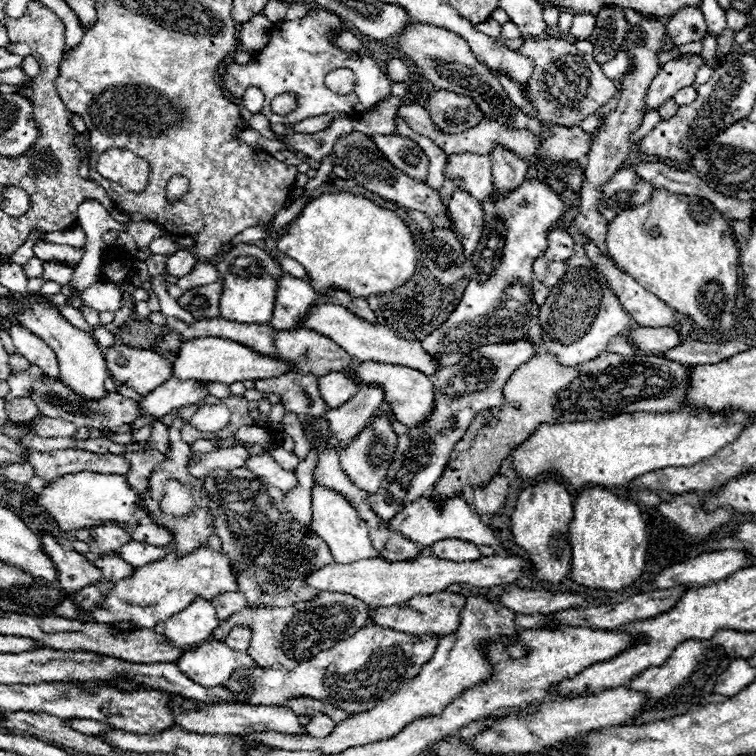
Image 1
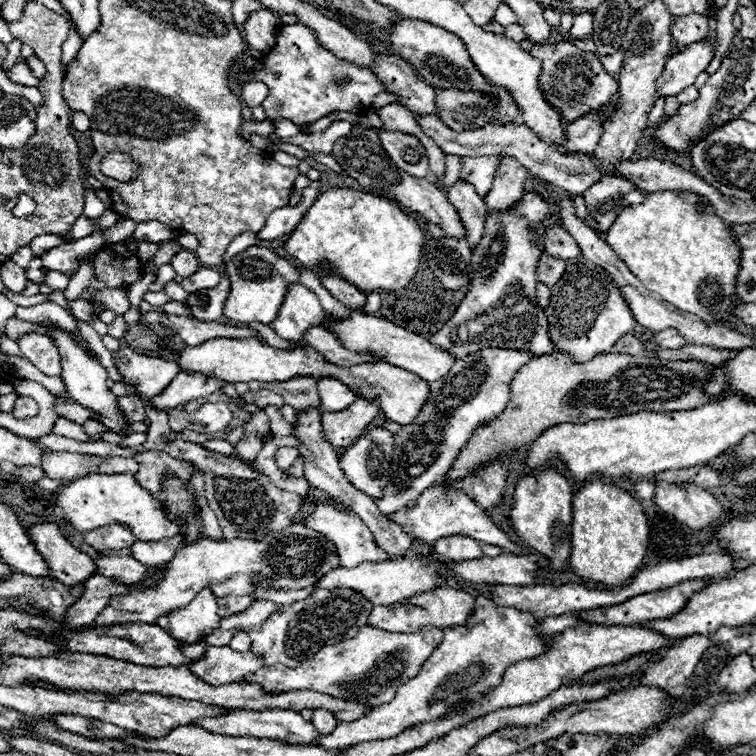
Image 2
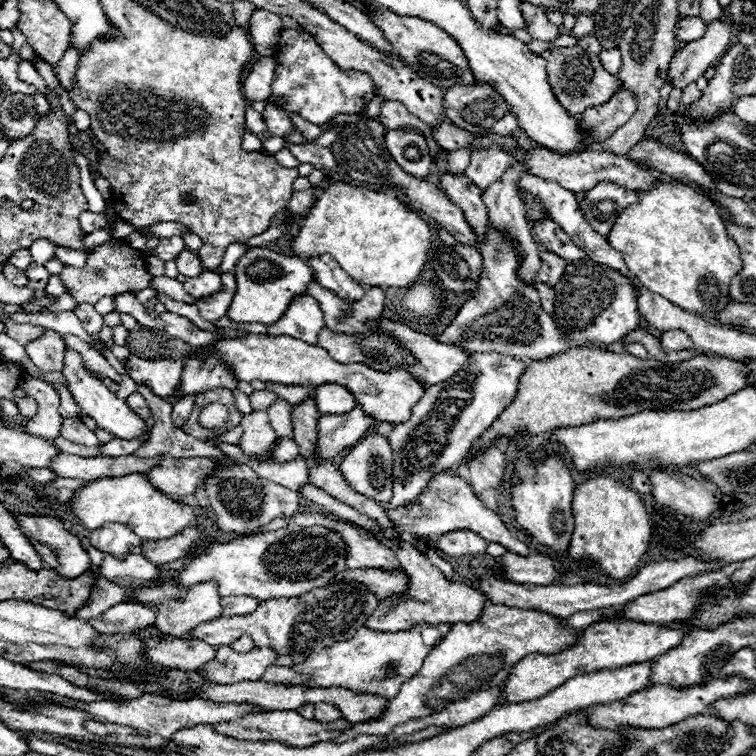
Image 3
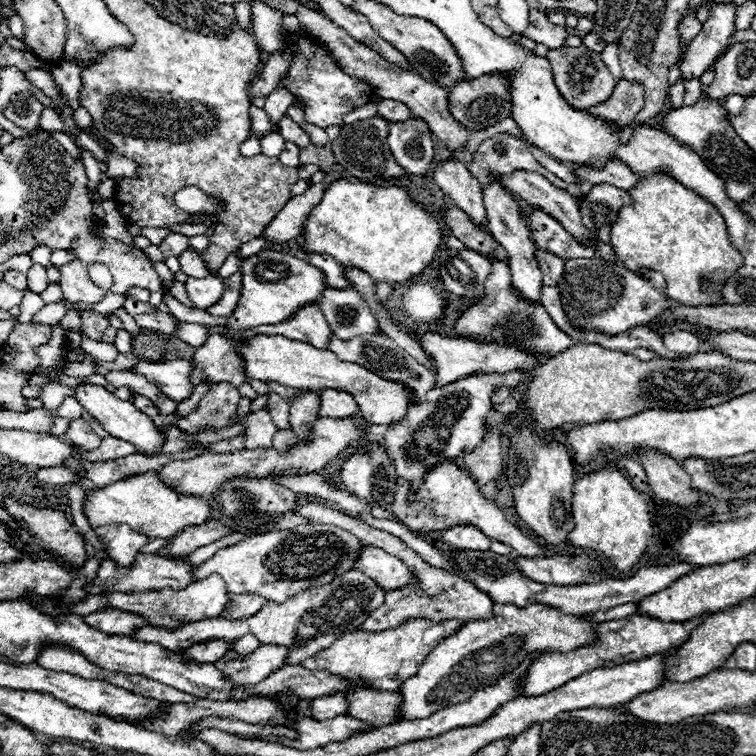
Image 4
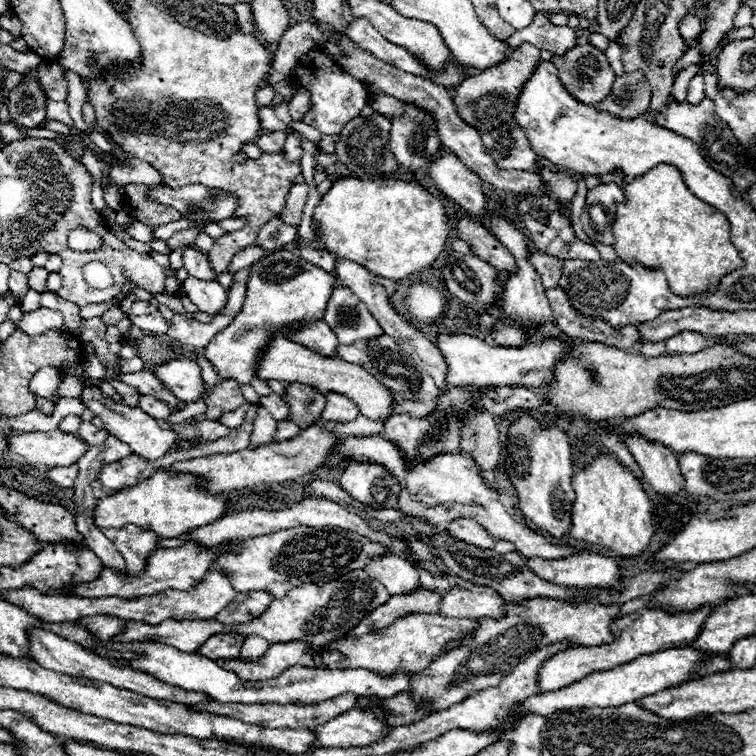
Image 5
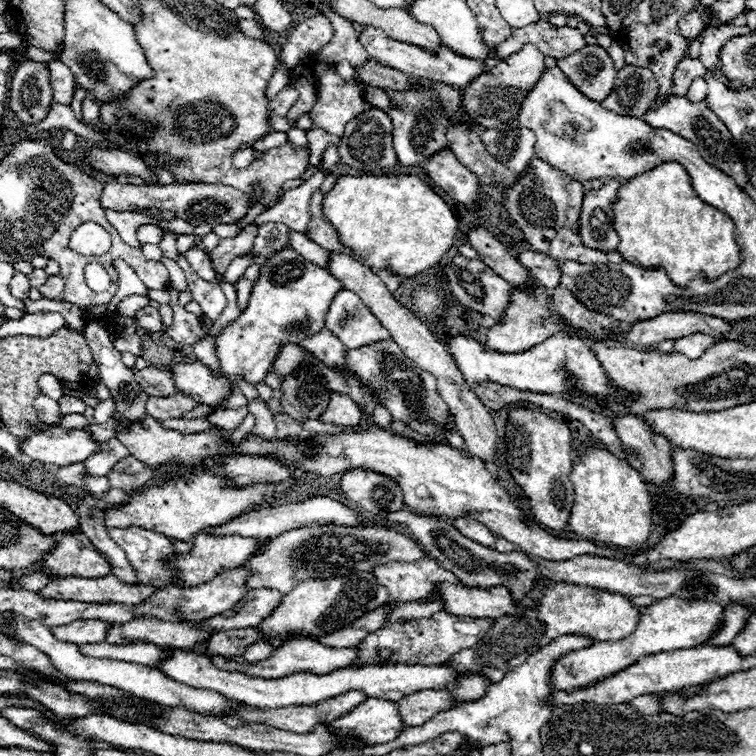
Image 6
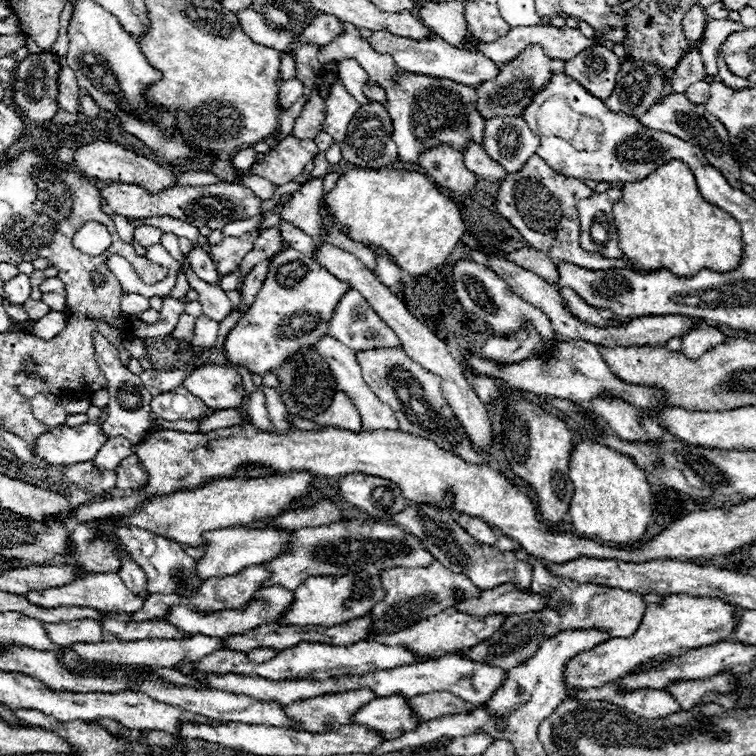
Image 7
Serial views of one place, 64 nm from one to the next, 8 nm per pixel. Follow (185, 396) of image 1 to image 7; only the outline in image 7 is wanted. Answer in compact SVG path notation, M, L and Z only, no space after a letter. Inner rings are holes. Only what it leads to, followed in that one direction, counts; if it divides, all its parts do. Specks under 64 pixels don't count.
M286 248L270 258L270 270L268 270L262 286L264 288L258 292L254 304L250 304L248 312L236 322L236 326L228 332L226 342L224 342L224 356L228 360L226 368L246 366L246 370L250 374L258 374L258 376L276 372L278 366L282 364L282 360L286 360L292 352L296 352L302 346L314 344L324 334L328 334L328 322L338 304L338 298L350 290L350 286L346 282L338 280L324 266L320 266L312 258L306 258L304 254L296 252L294 248Z

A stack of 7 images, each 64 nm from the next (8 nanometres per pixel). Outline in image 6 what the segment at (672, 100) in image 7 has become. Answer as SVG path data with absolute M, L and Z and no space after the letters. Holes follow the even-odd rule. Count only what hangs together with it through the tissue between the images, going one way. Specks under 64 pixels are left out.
M668 96L668 100L662 106L658 106L656 110L646 112L642 118L650 126L664 128L664 130L670 130L670 132L686 138L686 140L692 140L698 146L704 160L708 164L716 166L718 170L722 170L726 176L730 176L740 188L744 188L750 182L748 174L746 174L746 168L742 166L742 160L736 154L736 142L734 142L732 134L728 132L724 122L714 112L710 112L706 100L704 102L690 102L690 100L680 98L680 96Z

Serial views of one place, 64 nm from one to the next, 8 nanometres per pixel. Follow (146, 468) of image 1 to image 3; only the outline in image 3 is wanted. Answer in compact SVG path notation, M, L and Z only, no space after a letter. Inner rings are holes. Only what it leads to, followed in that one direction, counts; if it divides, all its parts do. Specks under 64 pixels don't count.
M160 454L158 466L144 476L156 490L168 496L190 496L196 484L204 484L212 466L210 458L172 458L170 454Z

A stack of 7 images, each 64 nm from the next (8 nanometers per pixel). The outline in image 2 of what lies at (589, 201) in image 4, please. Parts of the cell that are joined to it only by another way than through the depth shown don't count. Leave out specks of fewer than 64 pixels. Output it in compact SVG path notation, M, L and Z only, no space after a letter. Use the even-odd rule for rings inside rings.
M606 176L584 194L586 208L594 214L600 228L606 232L616 216L632 206L644 202L644 190L638 190L628 178L622 176Z

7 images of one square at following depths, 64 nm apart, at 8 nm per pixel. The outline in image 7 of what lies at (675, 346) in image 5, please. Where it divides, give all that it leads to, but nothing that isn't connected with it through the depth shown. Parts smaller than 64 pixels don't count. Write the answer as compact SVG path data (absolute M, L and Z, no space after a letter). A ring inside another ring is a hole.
M702 326L698 330L692 330L690 334L686 334L682 338L682 348L680 352L686 354L686 358L690 360L698 360L704 352L708 352L710 348L718 346L718 344L724 344L724 334L716 328L710 328L710 326Z

